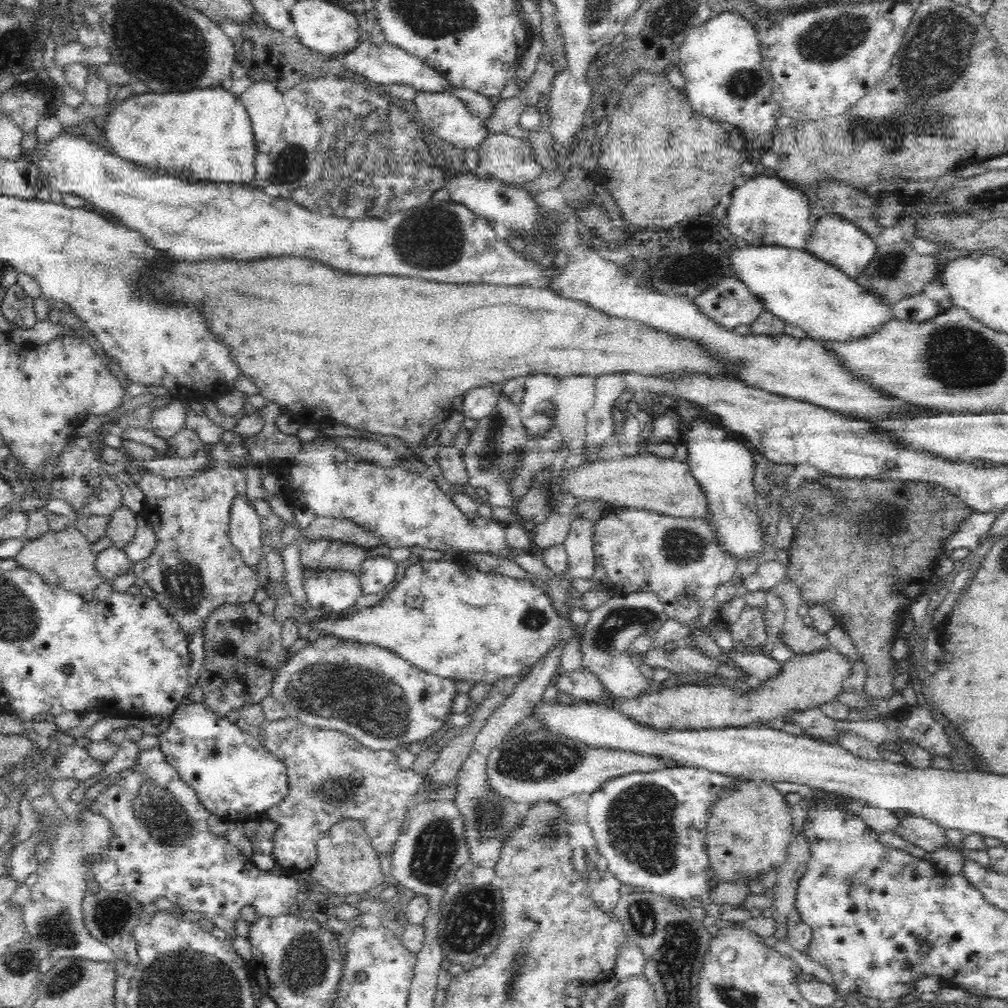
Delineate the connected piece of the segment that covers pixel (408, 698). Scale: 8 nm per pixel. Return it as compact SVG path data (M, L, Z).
M322 635L315 641L309 641L308 646L299 650L291 658L288 658L286 664L278 669L278 674L276 674L276 678L273 680L271 695L284 705L284 710L287 712L288 717L297 718L306 726L345 732L362 746L373 751L399 751L408 747L409 744L418 744L418 742L426 742L432 736L437 737L446 729L448 716L454 714L454 698L460 694L458 682L458 679L429 673L424 671L424 669L416 667L415 664L408 662L403 656L392 651L392 649L372 643L364 643L361 640L344 639L344 637L334 635Z

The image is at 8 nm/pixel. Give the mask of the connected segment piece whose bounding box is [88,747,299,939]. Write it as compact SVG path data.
M158 747L140 751L136 765L119 774L118 782L110 784L94 802L88 803L89 810L114 824L115 838L107 859L95 864L93 860L96 858L90 858L94 879L105 890L126 892L144 905L160 896L165 897L184 911L204 914L214 926L226 931L229 939L237 936L234 926L244 906L254 906L259 916L275 917L290 912L298 898L299 880L259 870L251 857L246 857L236 846L228 843L225 835L213 834L208 825L211 813L200 803L196 791L183 782L178 771L168 764Z

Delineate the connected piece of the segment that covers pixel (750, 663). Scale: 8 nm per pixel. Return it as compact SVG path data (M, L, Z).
M733 649L728 651L728 661L740 665L744 672L748 673L750 677L757 682L770 680L776 678L778 674L784 672L784 663L774 660L771 656L756 654L742 654L735 652Z

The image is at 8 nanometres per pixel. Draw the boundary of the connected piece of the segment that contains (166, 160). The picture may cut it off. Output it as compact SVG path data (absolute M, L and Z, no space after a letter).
M216 87L184 94L156 94L137 88L105 115L102 133L110 143L112 154L144 168L150 178L172 176L182 182L209 180L245 185L256 178L259 152L252 119L241 98L230 89Z

